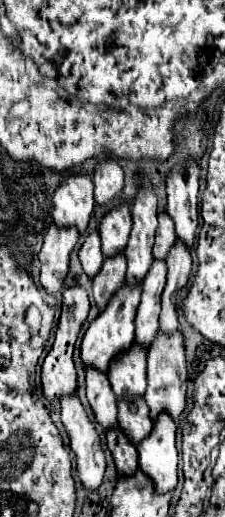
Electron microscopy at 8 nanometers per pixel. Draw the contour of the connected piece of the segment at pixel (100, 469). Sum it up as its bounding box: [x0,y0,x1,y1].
[60,393,106,491]

